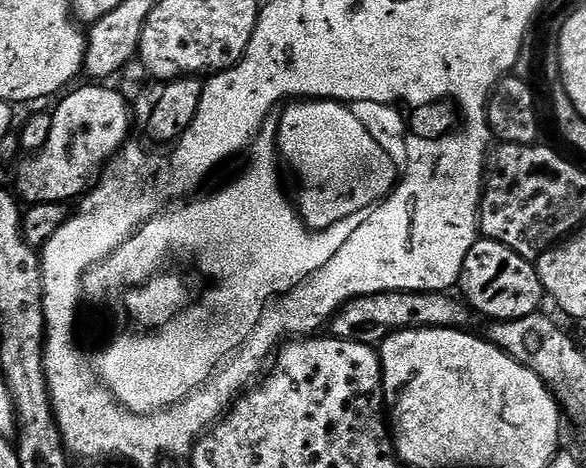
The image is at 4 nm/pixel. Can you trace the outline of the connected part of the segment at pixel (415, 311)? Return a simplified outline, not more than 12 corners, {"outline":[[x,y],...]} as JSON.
{"outline":[[380,292],[341,308],[336,337],[379,346],[409,328],[460,328],[449,292]]}

